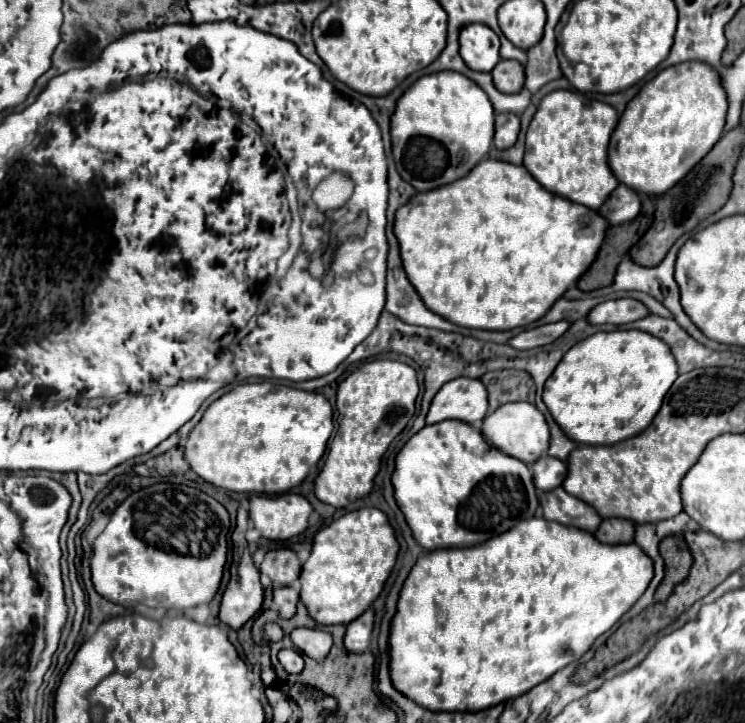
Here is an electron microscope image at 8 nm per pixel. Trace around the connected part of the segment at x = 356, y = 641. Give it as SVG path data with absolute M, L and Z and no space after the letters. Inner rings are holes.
M367 609L359 619L347 625L345 633L345 647L351 653L363 653L369 649L371 633L375 625L375 609Z

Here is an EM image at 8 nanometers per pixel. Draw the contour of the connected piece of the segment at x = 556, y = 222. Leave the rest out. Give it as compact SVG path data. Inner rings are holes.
M483 159L475 167L475 171L471 171L471 175L459 179L459 183L451 183L447 187L439 187L439 189L427 191L427 193L417 193L415 199L411 199L411 203L407 203L407 207L403 207L403 211L399 211L399 215L395 217L395 235L399 235L403 267L407 267L407 277L411 277L413 287L421 293L421 299L427 303L427 307L431 307L431 311L435 311L437 315L441 315L443 319L447 319L459 327L491 329L491 331L509 331L515 327L531 325L537 319L541 319L551 309L551 305L563 297L563 293L569 289L569 285L573 285L591 267L593 259L597 257L597 253L605 241L607 229L609 229L609 221L605 217L601 217L597 211L545 191L523 165L511 165L511 163L503 163L503 161L495 161L495 159Z

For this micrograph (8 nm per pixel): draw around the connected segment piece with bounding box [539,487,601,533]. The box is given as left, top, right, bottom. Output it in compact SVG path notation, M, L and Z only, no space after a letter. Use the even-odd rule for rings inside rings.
M563 487L551 491L539 491L539 499L543 507L543 517L547 521L557 521L561 525L577 527L591 533L601 523L599 513L591 505L583 503L581 499L575 499Z

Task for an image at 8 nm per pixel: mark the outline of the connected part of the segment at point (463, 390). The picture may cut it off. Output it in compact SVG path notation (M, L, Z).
M459 377L445 383L431 401L427 423L459 419L465 423L481 421L487 415L487 389L479 379Z

